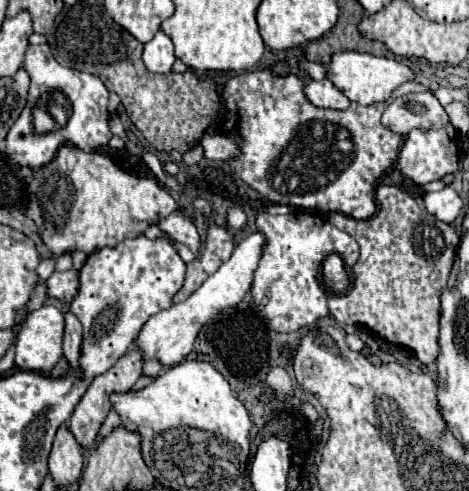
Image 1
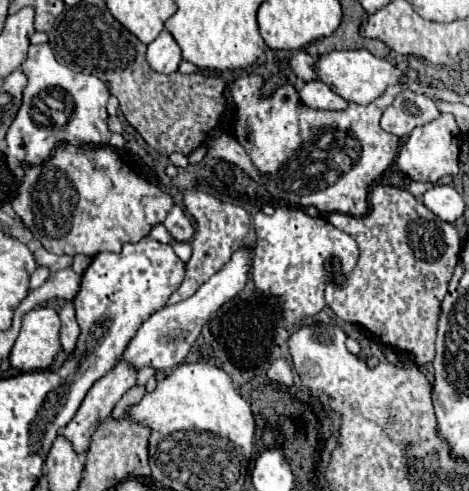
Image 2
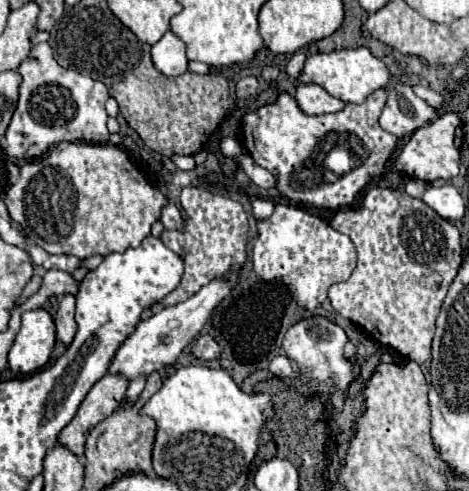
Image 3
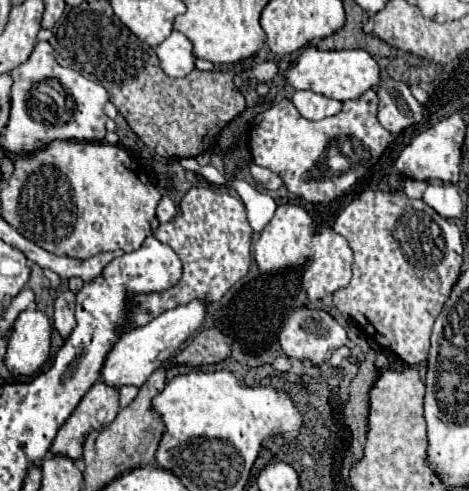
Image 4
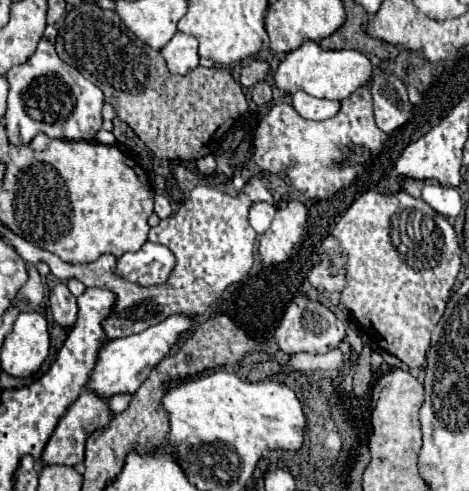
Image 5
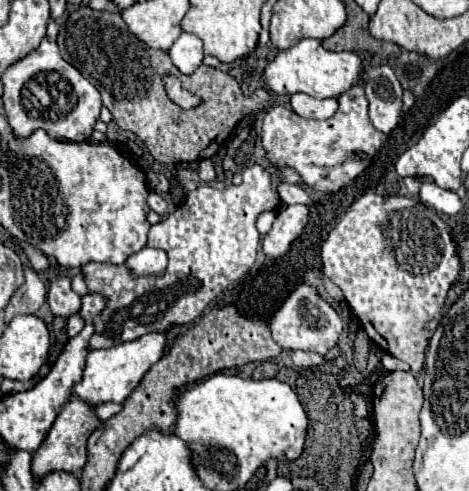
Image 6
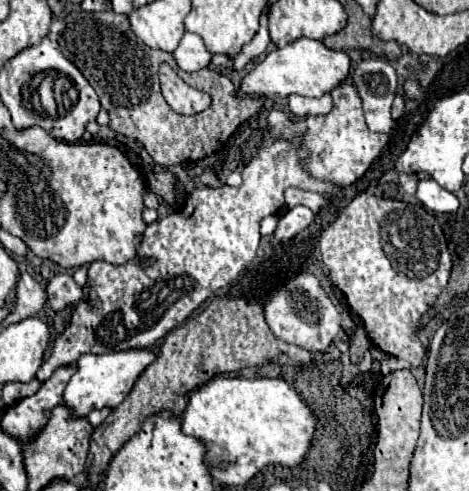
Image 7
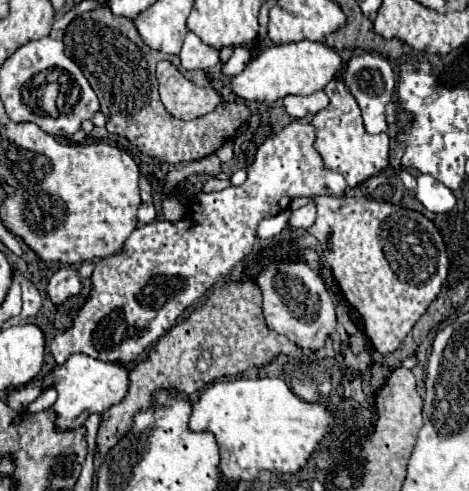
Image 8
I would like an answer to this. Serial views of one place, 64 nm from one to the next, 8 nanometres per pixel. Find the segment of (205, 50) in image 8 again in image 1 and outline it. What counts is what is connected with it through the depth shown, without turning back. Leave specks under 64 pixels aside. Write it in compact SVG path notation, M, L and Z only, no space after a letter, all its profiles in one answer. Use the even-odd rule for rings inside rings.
M158 32L150 42L144 44L142 60L150 72L160 72L160 74L170 72L172 64L176 62L172 40L164 32Z

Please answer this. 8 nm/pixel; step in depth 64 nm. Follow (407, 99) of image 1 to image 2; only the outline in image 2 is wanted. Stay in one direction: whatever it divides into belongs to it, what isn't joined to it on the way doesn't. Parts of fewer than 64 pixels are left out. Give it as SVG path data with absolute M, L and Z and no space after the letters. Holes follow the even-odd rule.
M402 90L394 102L384 110L380 126L394 136L408 136L414 128L424 126L440 116L432 98L416 94L412 90Z

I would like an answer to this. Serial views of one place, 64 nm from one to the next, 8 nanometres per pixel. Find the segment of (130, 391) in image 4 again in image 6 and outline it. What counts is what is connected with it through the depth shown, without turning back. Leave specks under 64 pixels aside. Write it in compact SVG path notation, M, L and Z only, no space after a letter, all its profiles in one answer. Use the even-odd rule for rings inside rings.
M108 402L108 404L100 404L100 406L96 408L94 414L98 416L98 420L108 420L108 418L114 416L120 408L122 408L120 404L112 404L112 402Z

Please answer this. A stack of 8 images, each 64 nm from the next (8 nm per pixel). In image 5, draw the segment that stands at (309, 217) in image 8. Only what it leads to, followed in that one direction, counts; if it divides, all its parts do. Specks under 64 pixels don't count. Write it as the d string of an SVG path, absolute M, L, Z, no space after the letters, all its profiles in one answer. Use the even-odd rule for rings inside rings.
M288 202L278 208L270 228L260 238L262 264L278 264L292 256L306 232L306 206Z

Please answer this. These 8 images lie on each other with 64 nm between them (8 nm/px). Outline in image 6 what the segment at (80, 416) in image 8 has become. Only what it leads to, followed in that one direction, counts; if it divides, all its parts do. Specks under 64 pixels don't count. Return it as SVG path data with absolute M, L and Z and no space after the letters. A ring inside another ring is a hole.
M154 332L154 334L146 334L132 342L112 346L108 350L92 350L86 356L82 380L72 386L72 396L84 400L86 404L90 404L94 408L104 402L122 404L132 394L132 390L138 386L138 382L148 372L148 368L162 358L164 344L166 344L166 334Z

